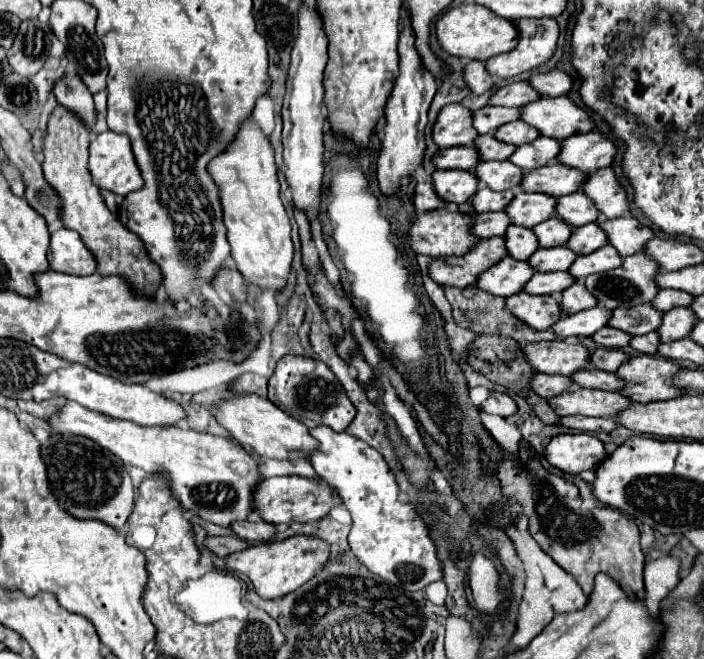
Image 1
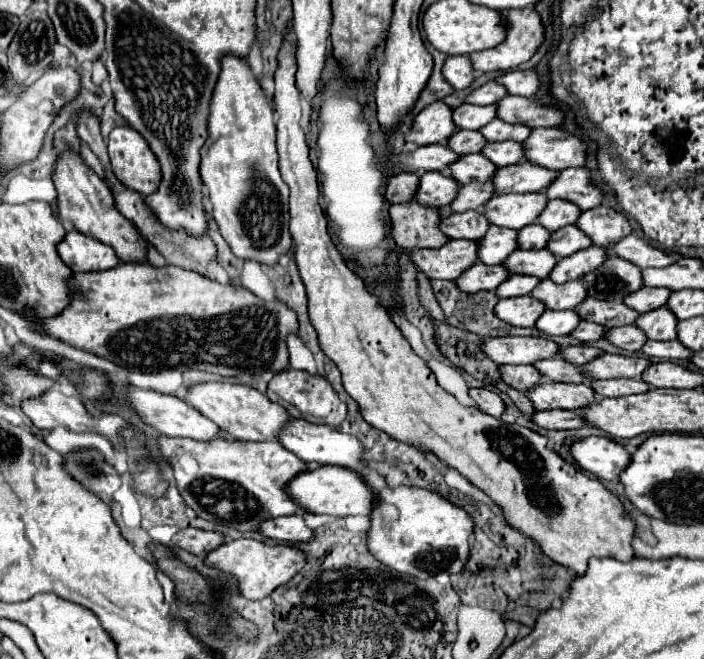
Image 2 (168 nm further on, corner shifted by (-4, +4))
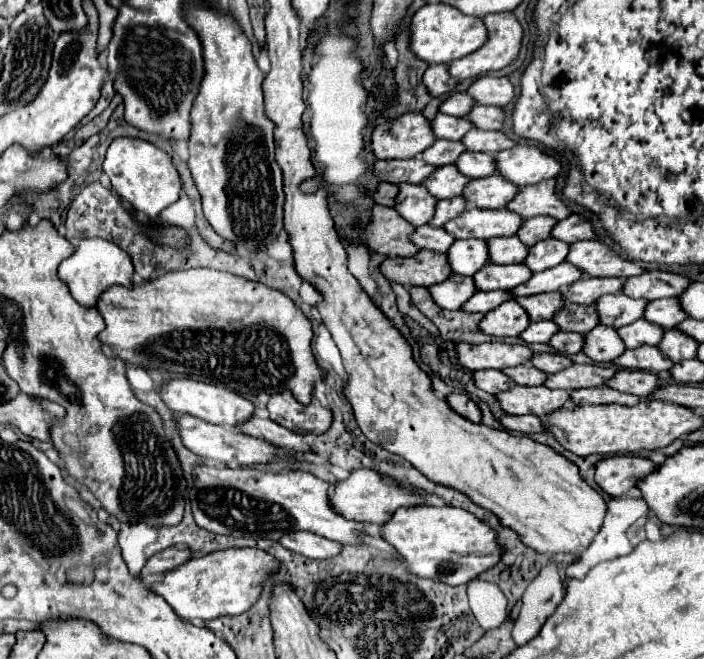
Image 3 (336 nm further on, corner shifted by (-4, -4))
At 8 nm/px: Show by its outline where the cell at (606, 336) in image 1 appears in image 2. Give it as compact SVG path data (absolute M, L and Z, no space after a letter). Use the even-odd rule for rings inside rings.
M582 322L578 324L576 332L572 330L572 336L584 344L590 344L590 342L596 342L596 340L602 340L606 338L606 328L600 326L600 324L592 324L592 322Z

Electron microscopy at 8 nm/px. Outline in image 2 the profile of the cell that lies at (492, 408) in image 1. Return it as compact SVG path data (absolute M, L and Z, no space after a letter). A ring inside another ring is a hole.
M470 388L470 396L478 402L482 412L486 412L494 418L500 418L504 414L504 402L496 392L484 390L484 388Z

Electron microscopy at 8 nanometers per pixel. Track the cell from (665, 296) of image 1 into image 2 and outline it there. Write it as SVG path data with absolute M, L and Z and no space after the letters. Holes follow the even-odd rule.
M644 286L642 290L626 296L624 302L630 308L638 310L640 314L644 314L644 312L650 312L650 310L656 310L656 308L664 306L668 302L670 294L672 294L672 290L668 290L668 288L646 288Z

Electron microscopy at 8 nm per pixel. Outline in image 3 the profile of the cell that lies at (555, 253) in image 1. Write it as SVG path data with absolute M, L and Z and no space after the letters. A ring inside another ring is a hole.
M486 264L472 276L476 290L508 290L524 284L532 272L524 264Z

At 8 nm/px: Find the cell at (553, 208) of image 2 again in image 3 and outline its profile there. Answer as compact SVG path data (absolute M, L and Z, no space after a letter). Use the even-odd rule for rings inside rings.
M534 216L532 220L524 220L522 222L522 226L518 228L516 236L526 246L532 246L538 240L546 240L550 236L550 230L552 230L554 224L556 224L556 220L550 218L550 216Z

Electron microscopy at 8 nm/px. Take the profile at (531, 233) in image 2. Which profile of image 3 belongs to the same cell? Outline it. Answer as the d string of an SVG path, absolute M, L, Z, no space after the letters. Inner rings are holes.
M516 236L488 240L488 262L490 264L520 264L526 254L528 254L528 246L516 240Z

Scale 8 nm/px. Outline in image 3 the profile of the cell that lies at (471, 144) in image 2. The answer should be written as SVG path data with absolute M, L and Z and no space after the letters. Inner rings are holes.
M436 140L432 148L426 148L422 152L422 160L432 166L444 166L444 164L454 164L456 158L464 152L462 142L452 142L452 140Z

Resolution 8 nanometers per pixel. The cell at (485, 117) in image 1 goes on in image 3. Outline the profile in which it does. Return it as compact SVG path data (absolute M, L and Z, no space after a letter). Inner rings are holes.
M436 114L434 120L430 120L430 124L432 124L432 134L444 140L460 140L470 128L474 128L470 120L448 114Z

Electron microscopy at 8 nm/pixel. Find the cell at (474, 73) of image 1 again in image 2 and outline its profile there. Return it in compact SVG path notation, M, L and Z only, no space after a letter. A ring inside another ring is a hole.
M450 56L444 62L442 74L454 86L454 90L464 90L474 82L474 70L468 56Z

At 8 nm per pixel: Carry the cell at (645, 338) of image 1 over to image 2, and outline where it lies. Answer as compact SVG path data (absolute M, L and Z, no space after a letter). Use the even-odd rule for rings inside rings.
M620 326L620 328L610 328L606 332L606 338L616 344L618 348L626 350L626 352L640 352L640 348L646 344L646 336L644 332L640 332L640 328L636 326Z

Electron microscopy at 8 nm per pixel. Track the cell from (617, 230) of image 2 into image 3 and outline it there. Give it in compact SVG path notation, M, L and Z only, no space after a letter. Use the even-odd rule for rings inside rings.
M570 214L564 220L560 220L558 224L554 224L550 236L556 240L562 240L566 244L572 244L578 240L592 240L594 230L586 218L582 218L578 214Z

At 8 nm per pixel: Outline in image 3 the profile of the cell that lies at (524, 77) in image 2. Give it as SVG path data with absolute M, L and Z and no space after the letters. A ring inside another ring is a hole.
M482 76L474 80L466 90L476 104L490 104L490 106L506 106L514 98L514 86L508 78L494 78Z

